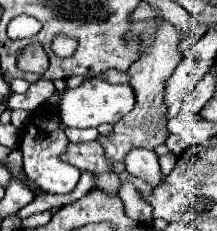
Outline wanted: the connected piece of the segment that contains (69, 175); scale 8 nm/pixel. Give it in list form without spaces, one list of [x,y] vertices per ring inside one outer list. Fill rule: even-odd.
[[[37,112],[33,122],[21,134],[23,170],[47,194],[71,192],[75,188],[75,184],[79,182],[81,172],[75,166],[71,166],[67,162],[61,162],[61,158],[59,158],[65,152],[67,144],[69,144],[69,140],[65,136],[65,126],[63,126],[63,122],[61,122],[61,118],[57,114]]]

